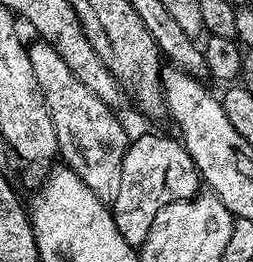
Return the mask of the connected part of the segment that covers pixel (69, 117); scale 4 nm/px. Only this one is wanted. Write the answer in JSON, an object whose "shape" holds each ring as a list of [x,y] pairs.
{"shape":[[[36,41],[36,44],[28,47],[28,56],[54,121],[54,133],[60,146],[59,158],[71,171],[78,173],[78,177],[82,177],[90,189],[94,189],[97,197],[110,201],[118,193],[122,157],[128,152],[130,134],[120,124],[117,112],[98,101],[98,97],[94,97],[94,93],[90,93],[90,89],[86,89],[86,85],[82,85],[74,73],[70,73],[70,65],[62,61],[50,44]]]}

